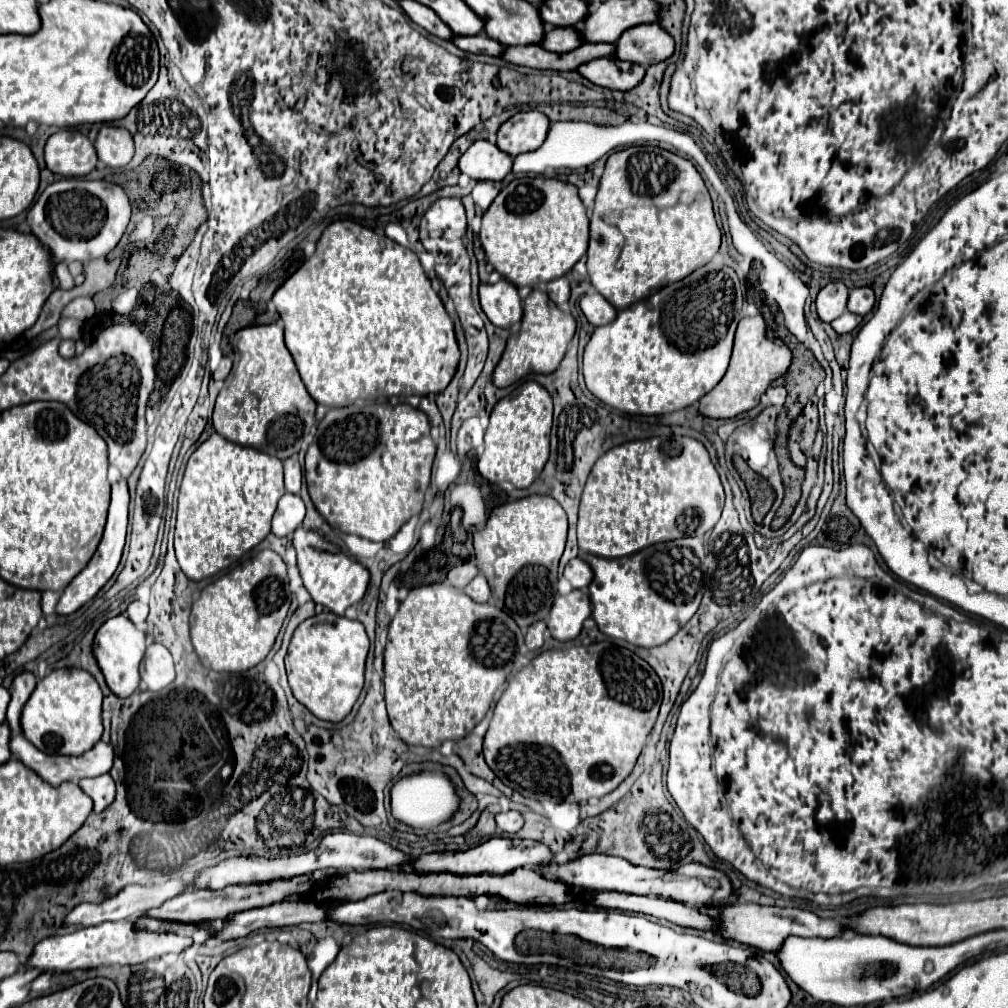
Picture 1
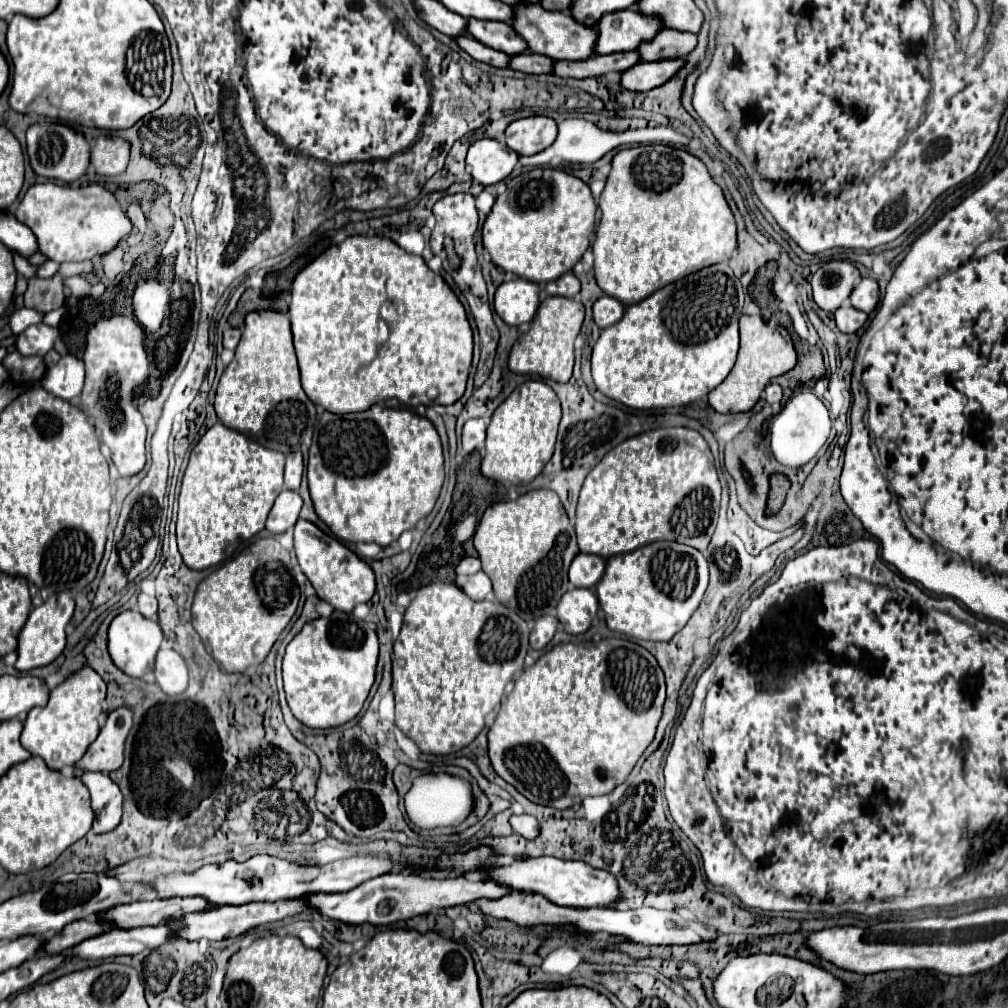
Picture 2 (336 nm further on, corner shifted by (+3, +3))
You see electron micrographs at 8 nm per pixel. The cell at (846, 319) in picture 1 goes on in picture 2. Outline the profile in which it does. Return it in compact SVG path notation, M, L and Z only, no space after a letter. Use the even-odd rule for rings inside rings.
M842 304L836 312L834 312L834 316L836 316L836 324L838 324L838 330L840 332L858 332L864 324L866 324L866 320L868 320L868 314L866 312L862 312L862 310L856 310L856 308L852 308L852 304Z

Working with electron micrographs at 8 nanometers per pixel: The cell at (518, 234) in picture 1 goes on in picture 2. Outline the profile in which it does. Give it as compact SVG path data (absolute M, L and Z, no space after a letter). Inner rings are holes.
M534 168L512 178L508 182L508 190L496 198L496 204L492 206L492 212L488 214L482 228L484 248L490 252L492 262L504 268L506 272L512 272L536 284L552 282L554 278L560 278L562 274L570 272L574 264L582 258L582 254L588 250L588 236L594 230L594 216L596 202L586 182L562 170Z

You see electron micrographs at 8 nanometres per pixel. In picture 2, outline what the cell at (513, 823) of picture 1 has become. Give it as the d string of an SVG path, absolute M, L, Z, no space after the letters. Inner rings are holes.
M528 814L510 816L510 824L512 824L512 828L514 828L516 834L520 834L520 836L524 836L528 840L534 840L540 834L538 820L534 816L528 816Z

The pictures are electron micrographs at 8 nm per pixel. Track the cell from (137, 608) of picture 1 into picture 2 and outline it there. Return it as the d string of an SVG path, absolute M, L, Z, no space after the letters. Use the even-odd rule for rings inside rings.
M140 594L140 596L138 596L138 610L140 610L146 618L156 618L156 612L158 612L158 600L156 600L154 596Z

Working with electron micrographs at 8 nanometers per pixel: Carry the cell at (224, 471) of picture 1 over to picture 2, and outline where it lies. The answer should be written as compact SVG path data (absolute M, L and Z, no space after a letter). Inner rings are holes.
M216 422L212 428L208 428L190 454L178 498L180 508L177 514L176 537L184 564L190 566L192 570L206 570L218 566L220 562L228 560L244 542L254 538L264 528L266 516L269 515L276 496L282 492L284 486L282 474L284 474L282 452L264 448L262 444L250 440L248 436L224 426L222 422Z

